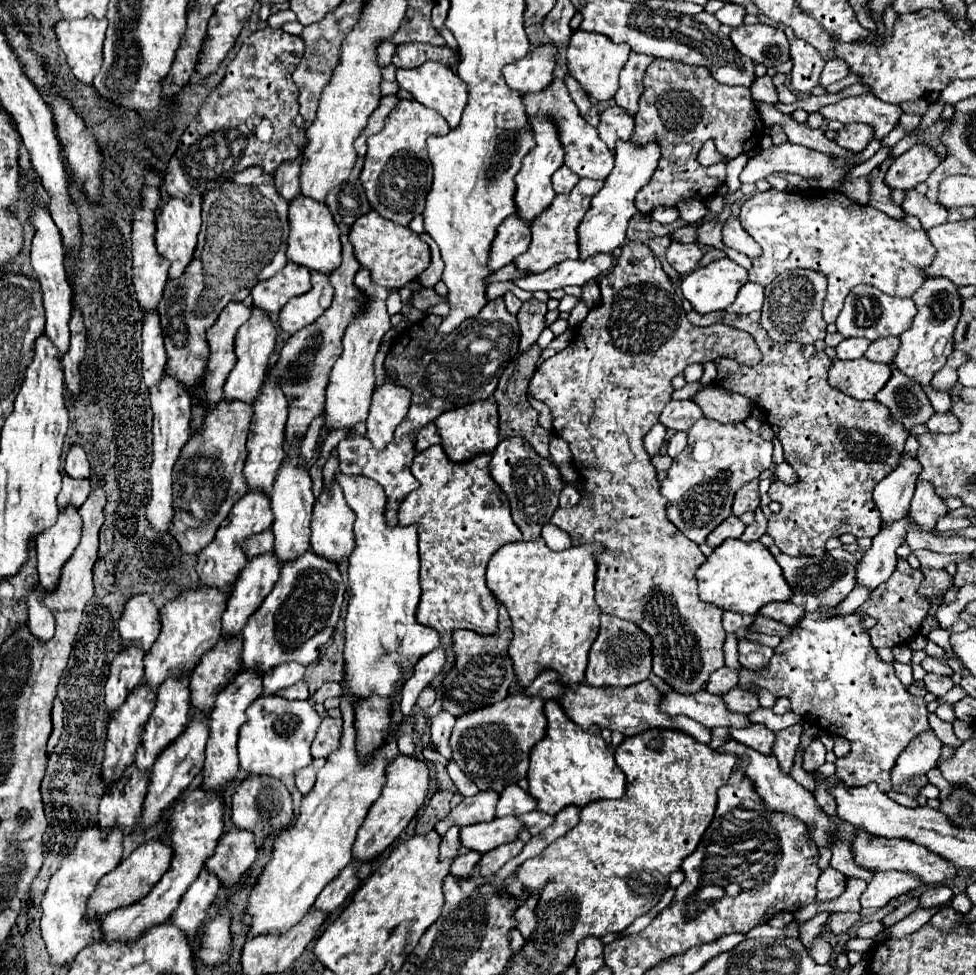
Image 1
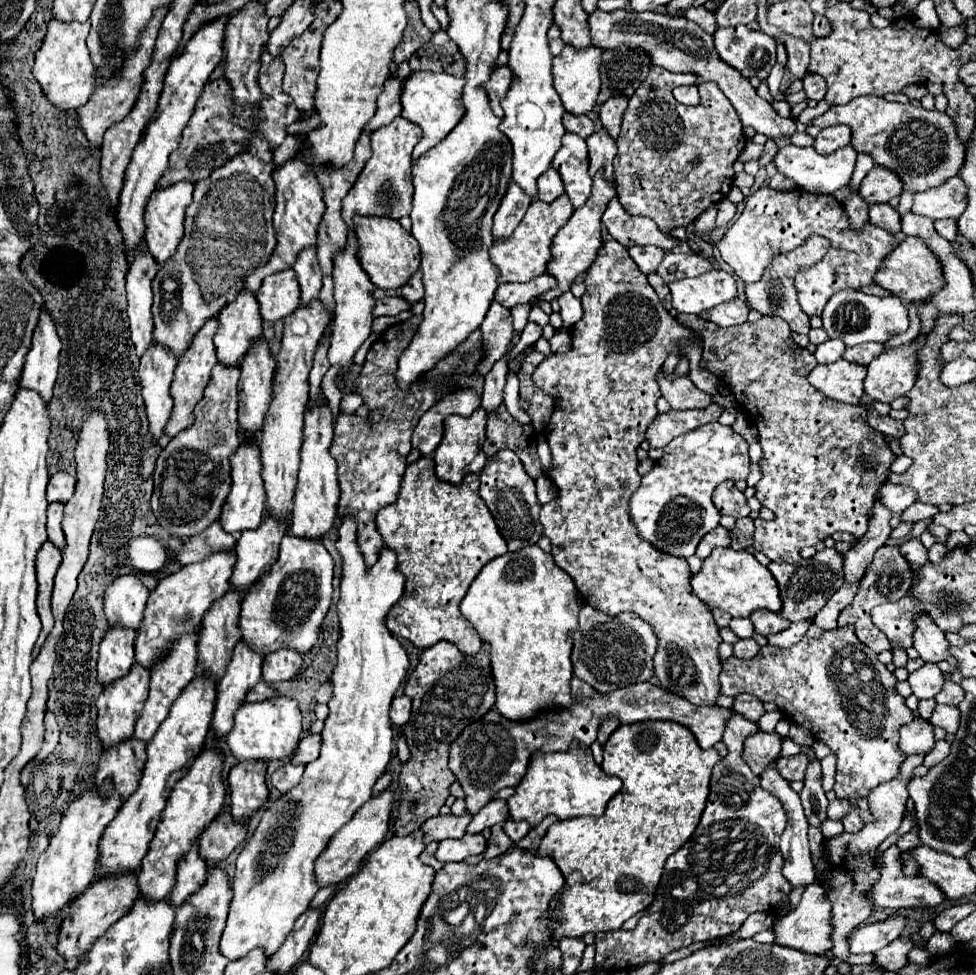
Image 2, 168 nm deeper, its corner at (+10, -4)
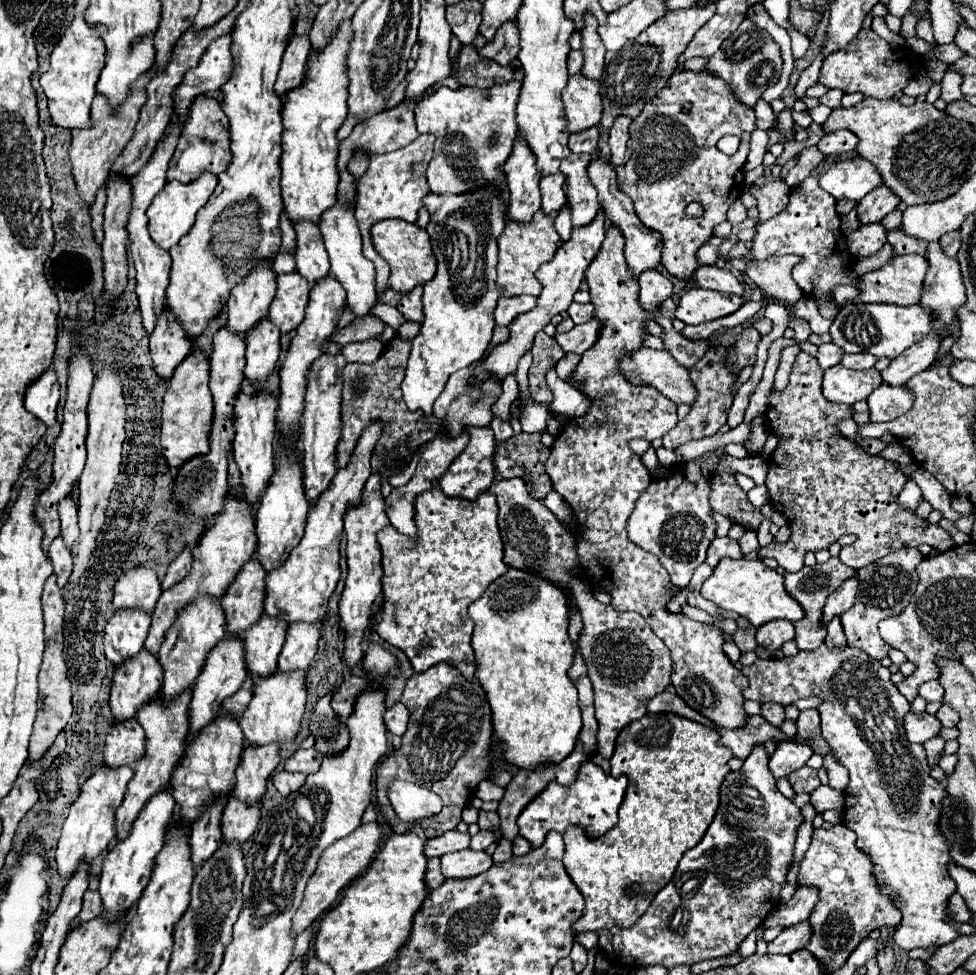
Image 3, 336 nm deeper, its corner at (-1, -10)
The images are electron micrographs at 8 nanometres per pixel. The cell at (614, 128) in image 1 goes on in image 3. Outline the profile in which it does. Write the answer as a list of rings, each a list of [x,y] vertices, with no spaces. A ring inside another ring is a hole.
[[[598,156],[590,166],[588,166],[588,174],[590,174],[590,182],[596,186],[598,190],[598,196],[600,196],[600,204],[606,212],[606,218],[612,222],[614,228],[618,228],[626,240],[626,262],[630,266],[630,272],[634,276],[638,276],[640,272],[652,268],[652,266],[658,266],[660,264],[660,256],[662,256],[662,240],[660,240],[660,234],[656,230],[650,230],[646,228],[644,224],[640,224],[636,212],[634,212],[634,206],[632,206],[632,200],[628,194],[624,194],[620,188],[618,188],[618,180],[616,180],[616,166],[612,166],[612,160],[610,158],[604,158],[604,156]]]

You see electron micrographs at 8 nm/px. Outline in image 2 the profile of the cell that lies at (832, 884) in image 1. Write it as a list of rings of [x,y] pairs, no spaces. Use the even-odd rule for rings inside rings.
[[[811,884],[805,888],[805,892],[801,894],[799,904],[789,910],[781,920],[777,920],[773,924],[773,932],[775,932],[775,942],[779,946],[789,946],[789,948],[797,948],[803,952],[811,952],[811,954],[823,954],[831,948],[831,938],[829,938],[829,930],[831,930],[831,922],[829,922],[829,898],[825,896],[825,890],[817,884]]]

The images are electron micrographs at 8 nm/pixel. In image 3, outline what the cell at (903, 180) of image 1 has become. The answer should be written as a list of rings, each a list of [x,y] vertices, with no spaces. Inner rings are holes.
[[[882,184],[880,188],[874,188],[872,192],[868,192],[868,196],[864,196],[864,200],[860,200],[858,218],[862,224],[880,222],[886,214],[890,214],[898,206],[898,202],[900,202],[900,198],[888,186]]]

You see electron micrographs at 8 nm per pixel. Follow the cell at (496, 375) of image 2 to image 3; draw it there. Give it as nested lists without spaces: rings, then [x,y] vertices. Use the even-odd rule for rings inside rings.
[[[494,416],[492,418],[492,422],[490,422],[490,428],[494,430],[494,436],[496,436],[496,442],[502,442],[502,440],[508,440],[512,434],[514,434],[514,430],[512,430],[512,426],[506,422],[506,420],[502,420],[502,418],[498,418],[498,416]]]

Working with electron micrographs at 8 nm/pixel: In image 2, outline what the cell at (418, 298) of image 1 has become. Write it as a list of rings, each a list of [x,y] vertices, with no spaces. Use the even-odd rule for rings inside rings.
[[[393,296],[393,298],[377,300],[371,314],[373,314],[373,318],[379,318],[379,316],[397,316],[399,312],[405,312],[407,308],[409,308],[409,304],[401,296]]]

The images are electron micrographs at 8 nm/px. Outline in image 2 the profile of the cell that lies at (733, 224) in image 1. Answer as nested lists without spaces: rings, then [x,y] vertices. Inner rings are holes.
[[[723,198],[719,204],[717,204],[717,226],[729,226],[729,222],[733,220],[735,216],[735,204],[729,202],[727,198]]]

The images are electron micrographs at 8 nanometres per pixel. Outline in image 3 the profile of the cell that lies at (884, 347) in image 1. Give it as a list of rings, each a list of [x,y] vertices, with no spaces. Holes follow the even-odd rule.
[[[860,352],[860,354],[846,354],[840,364],[846,368],[854,368],[854,370],[866,370],[866,368],[874,368],[876,362],[878,362],[878,356]]]

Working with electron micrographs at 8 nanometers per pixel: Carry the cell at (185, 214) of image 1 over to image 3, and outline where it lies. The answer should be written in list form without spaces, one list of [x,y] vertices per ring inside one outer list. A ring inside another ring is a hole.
[[[202,174],[198,180],[190,182],[190,184],[182,184],[182,182],[166,182],[164,190],[154,198],[154,202],[148,208],[148,228],[150,228],[150,236],[152,240],[162,248],[162,250],[170,250],[172,246],[176,246],[180,242],[180,238],[192,228],[196,212],[206,204],[206,200],[210,198],[210,194],[216,188],[216,176],[214,174]]]

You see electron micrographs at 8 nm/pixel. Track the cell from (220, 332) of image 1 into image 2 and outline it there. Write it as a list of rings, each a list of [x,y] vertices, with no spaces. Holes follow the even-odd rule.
[[[211,318],[201,330],[199,334],[193,338],[193,342],[189,344],[189,348],[181,354],[179,358],[179,364],[175,368],[175,374],[173,374],[173,382],[171,382],[171,398],[173,398],[173,410],[171,410],[171,416],[167,420],[167,426],[165,426],[165,436],[167,438],[173,438],[175,434],[179,434],[181,430],[189,428],[193,424],[193,408],[197,406],[197,402],[203,398],[203,390],[209,382],[209,374],[211,374],[211,368],[217,364],[217,356],[215,356],[215,346],[213,346],[213,334],[217,330],[217,318]]]

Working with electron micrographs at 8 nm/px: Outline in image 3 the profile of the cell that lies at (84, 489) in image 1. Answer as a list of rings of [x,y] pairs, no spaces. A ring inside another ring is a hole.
[[[58,536],[52,544],[50,544],[50,550],[48,550],[48,556],[52,558],[52,564],[54,564],[54,574],[58,576],[58,586],[64,588],[70,574],[72,574],[72,552],[66,548],[62,536]]]

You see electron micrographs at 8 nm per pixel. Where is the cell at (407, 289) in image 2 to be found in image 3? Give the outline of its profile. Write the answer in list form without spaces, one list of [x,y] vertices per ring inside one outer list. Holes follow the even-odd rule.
[[[418,286],[412,292],[404,294],[400,304],[398,304],[398,310],[406,316],[406,320],[422,322],[422,318],[424,318],[424,312],[422,312],[422,286]]]

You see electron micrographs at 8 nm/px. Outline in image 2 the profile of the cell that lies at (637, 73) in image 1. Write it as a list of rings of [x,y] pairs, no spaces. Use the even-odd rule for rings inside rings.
[[[609,98],[609,102],[605,102],[599,110],[599,120],[603,124],[603,128],[609,132],[611,138],[619,136],[619,128],[621,128],[621,116],[623,110],[627,108],[627,100],[625,98]]]

